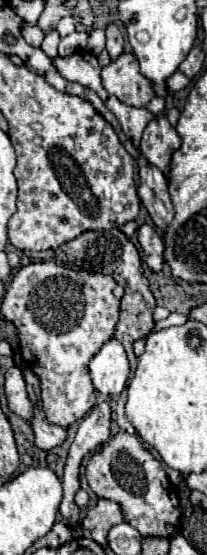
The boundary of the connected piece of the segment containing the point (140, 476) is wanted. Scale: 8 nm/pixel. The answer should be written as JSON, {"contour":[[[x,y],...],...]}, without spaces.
{"contour":[[[128,433],[114,435],[108,441],[108,445],[88,461],[86,477],[90,489],[98,497],[122,505],[126,521],[134,525],[142,533],[142,537],[148,535],[174,537],[176,525],[180,525],[180,507],[178,507],[176,489],[168,481],[160,463],[138,441],[136,435],[128,435]]]}

